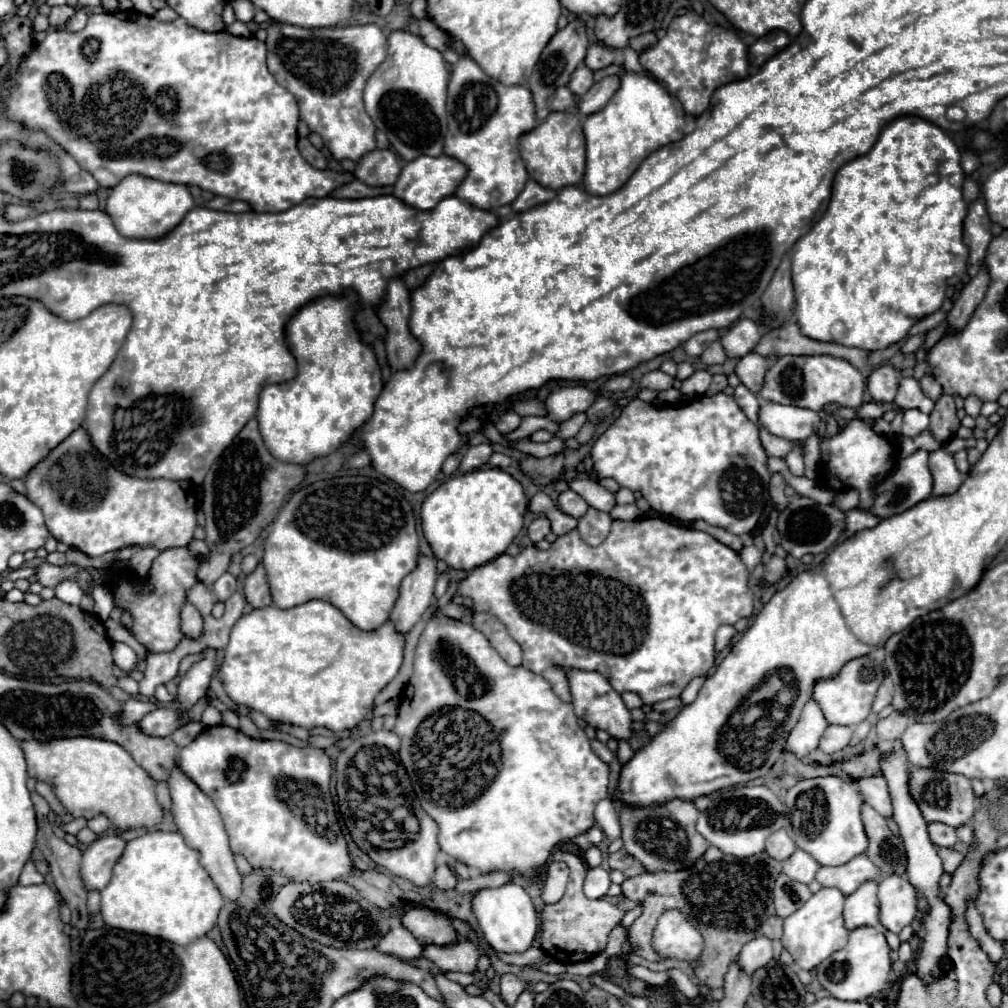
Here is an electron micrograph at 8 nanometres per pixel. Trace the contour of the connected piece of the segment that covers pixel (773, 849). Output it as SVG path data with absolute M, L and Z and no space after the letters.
M778 829L776 833L772 833L772 837L768 837L768 845L766 845L766 853L778 861L788 859L792 853L796 851L796 843L790 839L790 835L786 833L786 829Z

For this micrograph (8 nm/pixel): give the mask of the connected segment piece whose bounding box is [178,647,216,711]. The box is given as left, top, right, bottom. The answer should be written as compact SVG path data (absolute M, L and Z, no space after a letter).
M206 647L202 651L202 659L196 661L186 675L182 677L178 685L178 701L180 711L188 711L200 697L206 695L206 689L210 685L210 679L216 669L216 649Z

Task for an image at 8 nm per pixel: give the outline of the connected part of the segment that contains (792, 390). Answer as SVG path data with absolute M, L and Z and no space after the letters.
M784 355L778 357L778 361L768 369L764 385L758 395L764 401L776 401L780 405L796 405L812 411L822 411L830 403L856 409L864 403L864 391L866 391L864 375L844 359L832 355L816 355L816 357Z

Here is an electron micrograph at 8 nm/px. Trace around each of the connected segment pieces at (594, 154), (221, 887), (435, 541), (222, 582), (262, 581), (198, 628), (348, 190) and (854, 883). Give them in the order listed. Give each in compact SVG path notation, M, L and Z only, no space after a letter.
M622 73L620 89L608 105L584 119L586 171L582 185L592 195L610 195L620 189L640 163L656 149L684 137L684 109L654 79L642 73Z
M174 765L170 775L168 775L168 787L170 787L170 797L172 797L170 813L174 817L178 833L184 837L184 841L192 849L200 851L200 863L210 873L210 877L216 883L218 891L228 901L236 901L242 893L242 875L236 869L234 853L230 851L228 835L226 835L226 829L224 829L224 823L220 819L218 809L214 807L212 799L178 765Z
M476 469L472 473L454 475L446 483L442 483L434 493L430 493L420 509L422 519L422 531L426 541L430 543L430 549L436 559L444 561L450 569L462 569L470 571L474 567L480 567L498 555L506 551L506 547L512 543L512 539L520 533L524 525L524 513L528 511L528 499L524 495L522 485L510 477L502 469Z
M224 573L214 585L212 585L212 595L214 595L214 601L226 601L234 591L238 589L238 583L236 583L236 577L232 577L230 573Z
M258 563L258 567L246 577L244 595L246 595L246 601L250 603L250 607L264 607L264 605L272 603L270 585L268 585L262 563Z
M180 613L180 631L188 639L196 639L202 633L202 615L200 613Z
M354 179L350 183L344 183L344 185L336 187L330 195L340 197L340 199L360 199L360 197L376 197L376 195L382 195L382 193L392 193L392 187L384 187L384 189L368 187L362 181Z
M862 853L854 857L850 863L840 867L820 867L816 873L816 881L822 887L836 887L844 895L852 895L864 881L874 881L880 877L880 869L872 865L872 861Z

